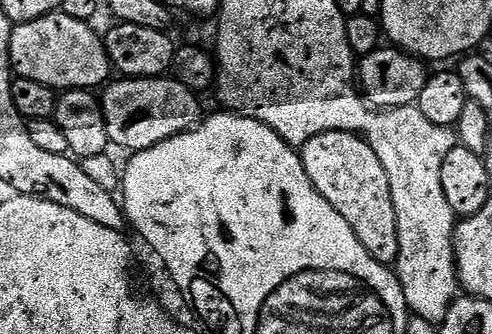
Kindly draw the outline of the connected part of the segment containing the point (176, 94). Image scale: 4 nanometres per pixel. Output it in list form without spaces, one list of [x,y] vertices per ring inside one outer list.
[[[120,78],[109,83],[102,92],[102,111],[108,139],[113,145],[131,154],[150,150],[158,142],[174,138],[179,132],[189,132],[202,119],[197,93],[175,78],[138,80]]]

